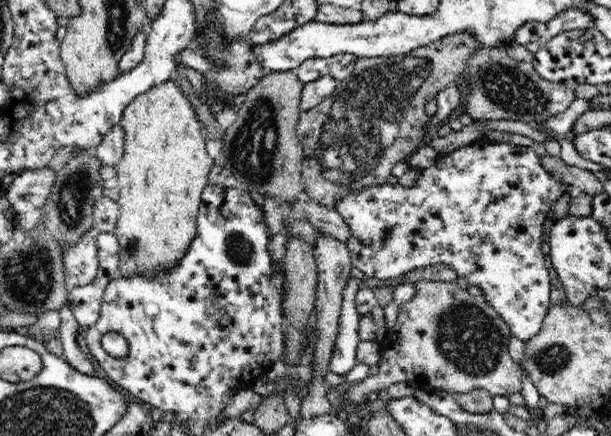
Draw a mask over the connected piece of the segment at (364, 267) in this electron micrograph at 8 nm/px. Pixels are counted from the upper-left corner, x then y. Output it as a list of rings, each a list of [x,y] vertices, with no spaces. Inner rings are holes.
[[[479,140],[475,144],[465,145],[450,153],[445,158],[437,156],[431,168],[424,168],[421,178],[417,180],[417,184],[413,188],[405,188],[400,184],[391,186],[383,183],[378,186],[369,186],[362,188],[361,191],[345,194],[339,199],[335,210],[337,214],[345,219],[346,228],[349,228],[349,240],[346,245],[349,247],[351,262],[354,268],[358,268],[369,278],[377,278],[377,280],[389,280],[389,278],[397,279],[407,272],[415,270],[415,268],[425,268],[431,264],[439,264],[445,262],[447,266],[451,266],[458,276],[466,276],[470,285],[477,286],[481,289],[481,294],[488,305],[491,305],[505,320],[510,329],[510,333],[515,338],[519,338],[525,342],[529,338],[533,338],[537,332],[541,331],[545,316],[549,310],[551,279],[548,271],[548,257],[541,251],[541,238],[543,238],[543,221],[548,218],[547,213],[551,210],[551,206],[555,204],[558,198],[565,194],[574,195],[576,192],[572,186],[565,185],[549,174],[545,167],[541,164],[541,159],[537,156],[532,147],[517,146],[513,144],[479,144]]]

